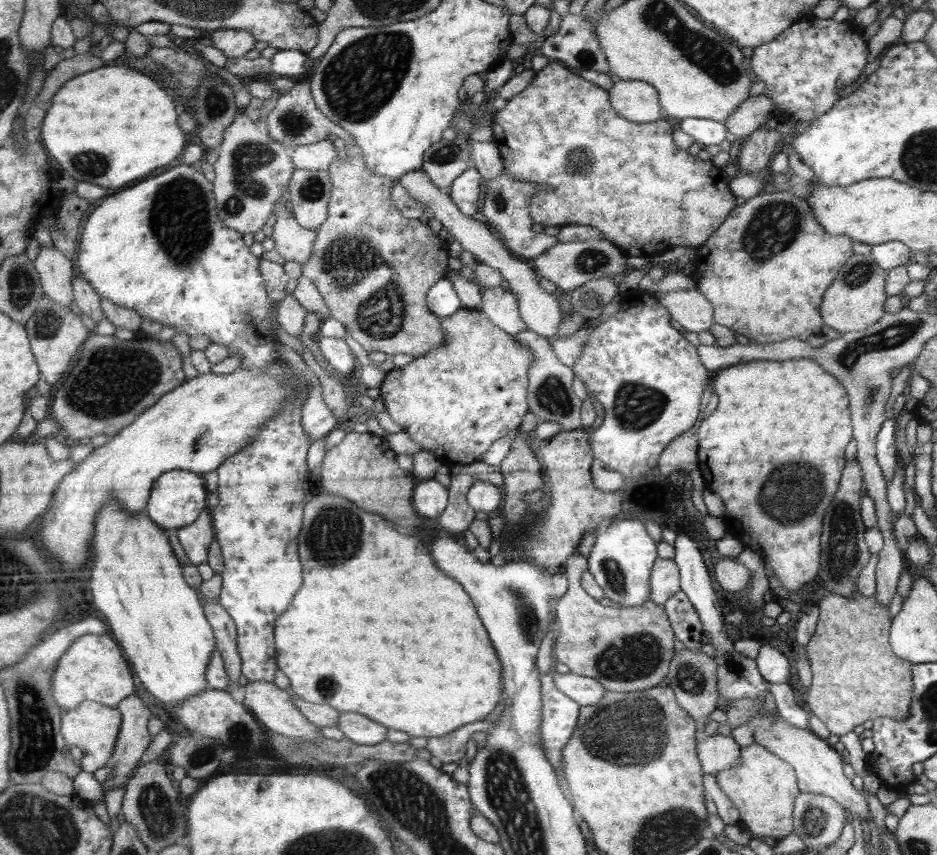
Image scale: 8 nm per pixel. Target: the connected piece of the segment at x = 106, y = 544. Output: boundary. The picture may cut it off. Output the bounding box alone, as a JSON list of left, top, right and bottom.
[90,502,216,709]

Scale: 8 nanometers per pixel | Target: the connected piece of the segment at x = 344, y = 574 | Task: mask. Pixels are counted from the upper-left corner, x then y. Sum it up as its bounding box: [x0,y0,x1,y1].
[274,491,502,738]

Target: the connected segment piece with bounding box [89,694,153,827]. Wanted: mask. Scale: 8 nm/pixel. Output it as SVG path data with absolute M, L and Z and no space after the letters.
M132 694L132 696L127 696L117 704L116 708L122 715L122 722L110 759L110 762L112 763L111 774L109 774L109 780L101 784L103 792L102 799L96 799L95 801L89 802L91 804L91 810L94 812L94 814L96 814L96 817L101 822L104 822L104 824L106 824L108 827L110 823L110 816L107 812L106 801L104 801L104 797L106 794L108 794L108 792L113 791L121 784L124 784L128 781L129 776L134 768L136 768L139 764L139 761L141 760L142 756L144 756L144 752L147 750L147 748L149 748L149 744L153 738L150 736L150 732L148 732L148 719L150 716L153 716L153 714L150 712L150 710L148 710L148 707L143 704L142 699L138 697L138 695Z

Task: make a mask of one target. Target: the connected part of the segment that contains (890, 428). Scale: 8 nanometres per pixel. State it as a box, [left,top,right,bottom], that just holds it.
[876,418,899,482]

